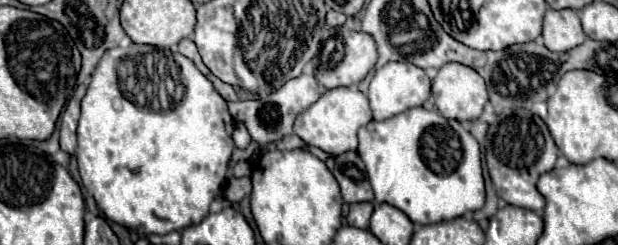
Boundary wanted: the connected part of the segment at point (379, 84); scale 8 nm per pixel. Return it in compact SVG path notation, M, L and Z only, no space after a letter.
M386 63L384 67L380 67L374 73L370 87L368 87L368 101L370 101L370 109L372 109L376 121L384 121L392 115L406 111L406 109L420 107L420 105L424 105L424 101L428 97L430 97L428 75L410 63Z

